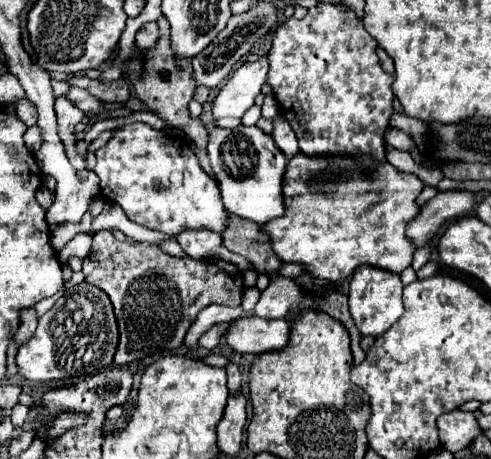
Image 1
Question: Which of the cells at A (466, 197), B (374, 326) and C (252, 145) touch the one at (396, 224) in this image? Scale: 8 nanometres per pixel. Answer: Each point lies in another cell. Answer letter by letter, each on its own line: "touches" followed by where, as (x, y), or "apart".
A: touches (407, 226)
B: touches (374, 267)
C: touches (283, 195)

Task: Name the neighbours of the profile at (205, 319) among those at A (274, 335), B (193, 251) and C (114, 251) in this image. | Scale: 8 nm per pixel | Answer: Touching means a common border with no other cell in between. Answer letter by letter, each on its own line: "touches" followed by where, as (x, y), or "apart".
A: touches (238, 317)
B: apart
C: touches (201, 310)

